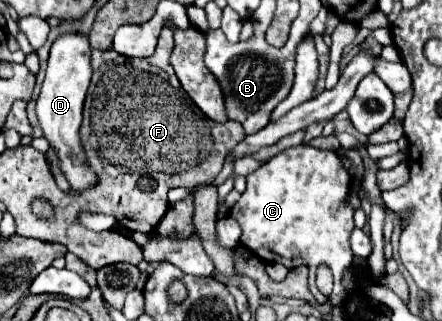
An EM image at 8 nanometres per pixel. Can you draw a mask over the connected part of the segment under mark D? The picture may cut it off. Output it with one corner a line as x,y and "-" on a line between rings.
78,32
62,34
54,40
50,48
46,78
42,82
40,96
36,100
36,114
44,130
44,138
58,152
62,172
66,174
70,186
78,192
86,190
88,186
96,182
96,174
86,164
86,156
84,156
80,136
78,136
78,128
82,122
82,104
86,98
86,90
90,86
90,76
92,76
92,66
90,66
88,36
78,34

